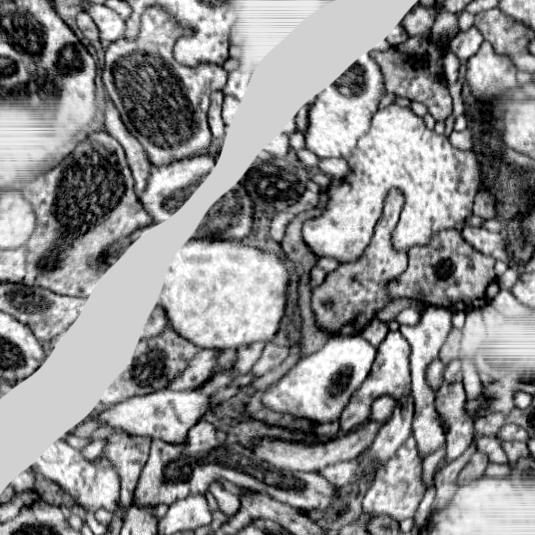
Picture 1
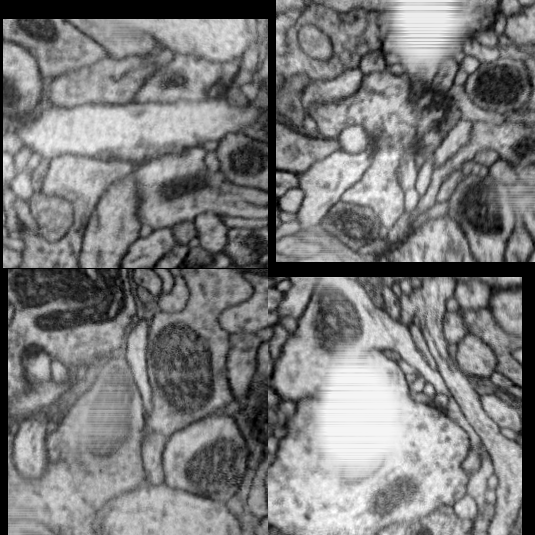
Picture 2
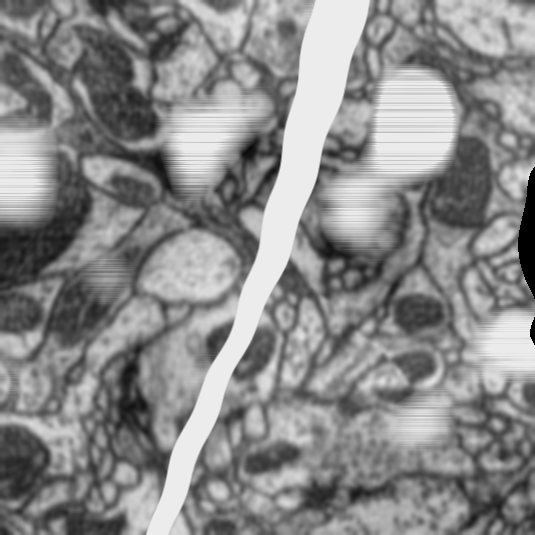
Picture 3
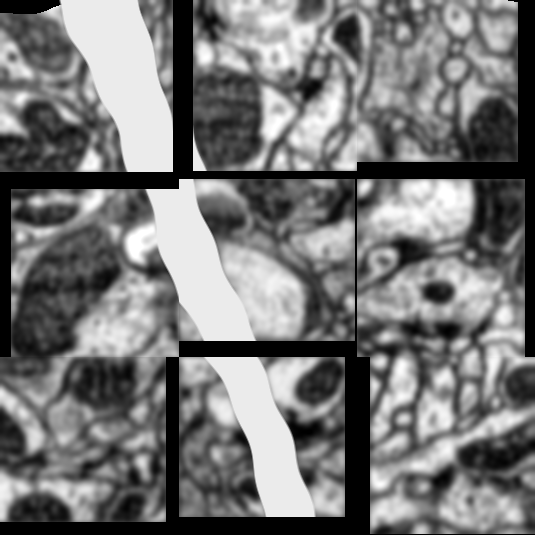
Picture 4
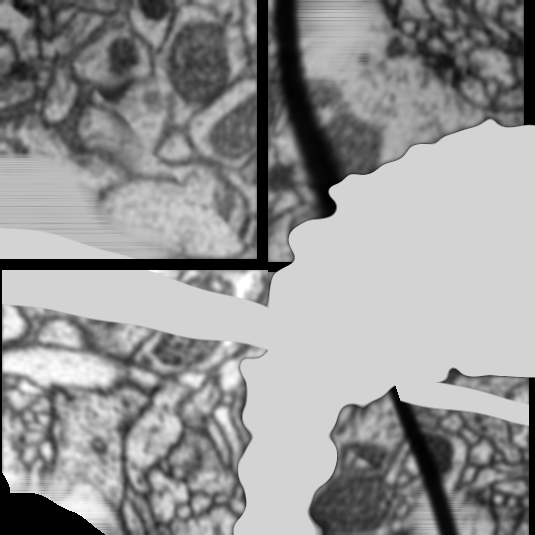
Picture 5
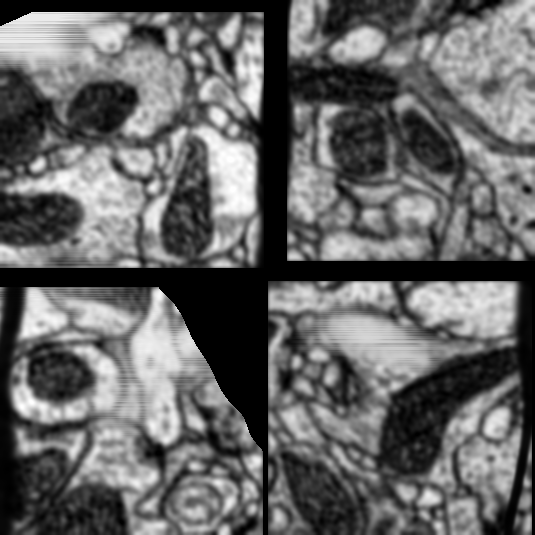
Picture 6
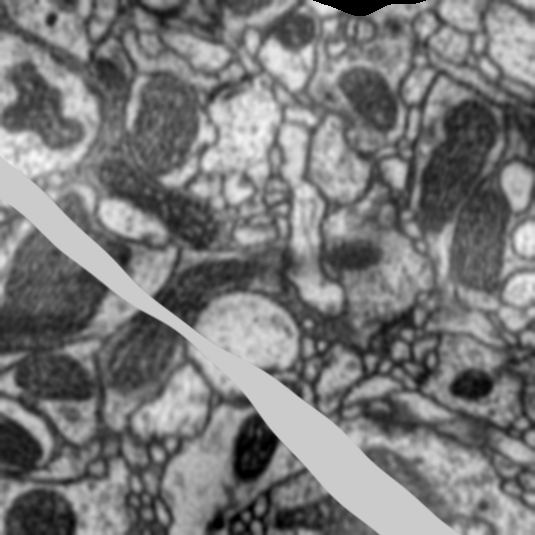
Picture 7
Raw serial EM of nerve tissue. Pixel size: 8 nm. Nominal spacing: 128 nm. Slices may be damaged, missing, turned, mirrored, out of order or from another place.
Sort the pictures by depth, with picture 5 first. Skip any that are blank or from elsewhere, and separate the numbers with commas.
5, 2, 1, 4, 3, 7, 6

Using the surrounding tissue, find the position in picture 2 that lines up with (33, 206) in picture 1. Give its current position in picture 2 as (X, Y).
(51, 452)

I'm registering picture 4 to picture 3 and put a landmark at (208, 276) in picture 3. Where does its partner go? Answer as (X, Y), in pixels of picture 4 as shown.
(300, 323)

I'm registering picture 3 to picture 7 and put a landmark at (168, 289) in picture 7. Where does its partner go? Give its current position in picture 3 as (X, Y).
(139, 236)

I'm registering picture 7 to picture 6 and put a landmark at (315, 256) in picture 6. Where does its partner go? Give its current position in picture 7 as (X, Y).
(261, 53)

